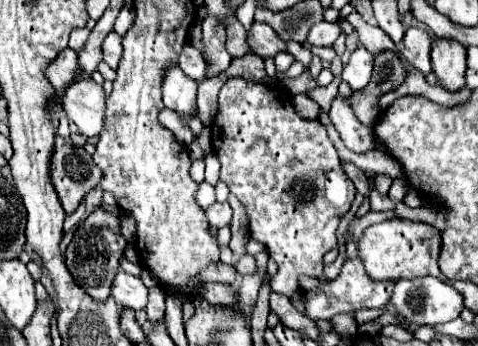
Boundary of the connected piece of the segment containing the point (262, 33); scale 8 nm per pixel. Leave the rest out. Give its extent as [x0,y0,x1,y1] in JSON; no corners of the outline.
[246,21,284,59]

